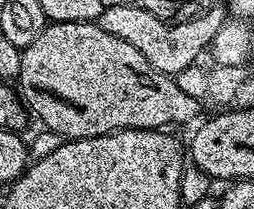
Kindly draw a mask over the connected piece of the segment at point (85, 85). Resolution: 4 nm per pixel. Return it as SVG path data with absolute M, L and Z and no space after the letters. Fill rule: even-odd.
M50 22L44 32L21 51L20 72L16 79L21 97L29 113L33 117L35 114L52 133L63 134L63 139L95 138L113 130L174 128L170 126L182 126L198 114L200 102L182 92L171 75L152 68L132 44L104 32L97 22Z

